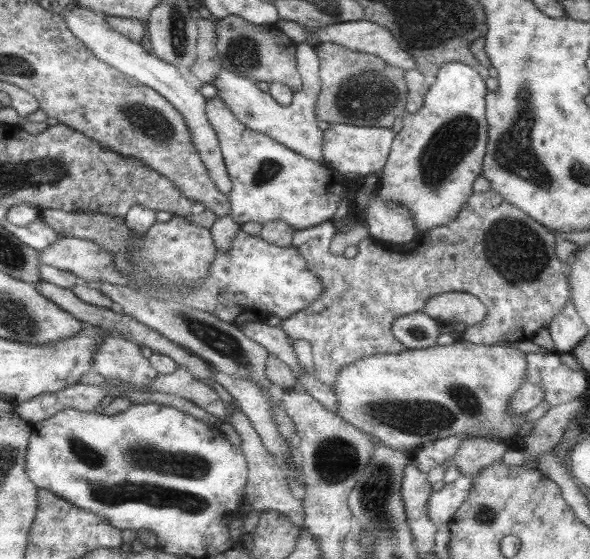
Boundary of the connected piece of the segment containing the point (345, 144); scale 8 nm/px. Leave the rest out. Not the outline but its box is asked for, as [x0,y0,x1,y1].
[322,123,395,179]

